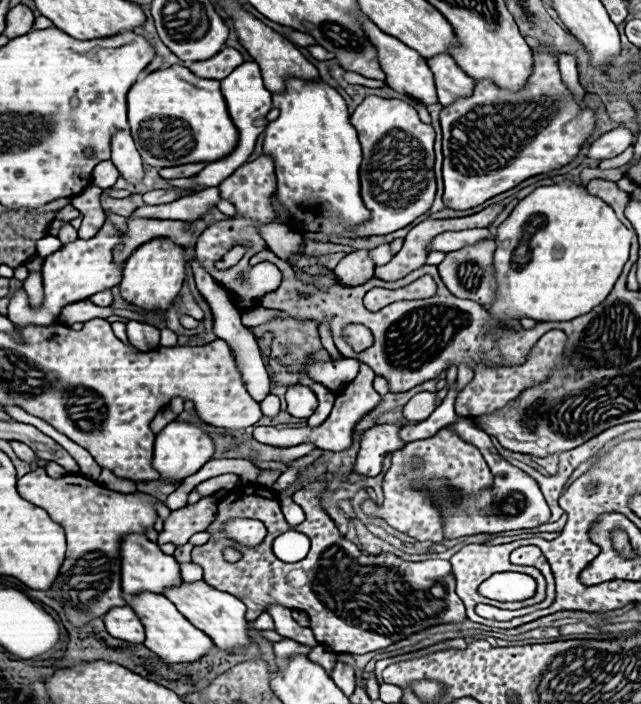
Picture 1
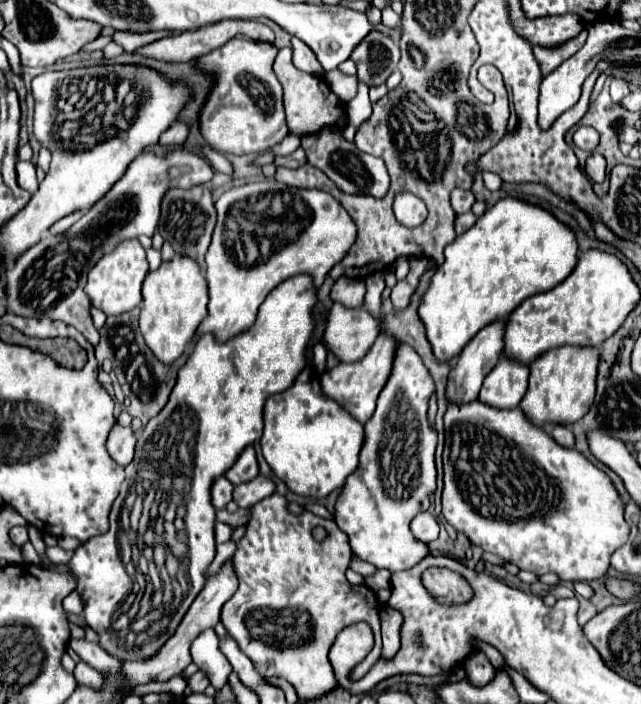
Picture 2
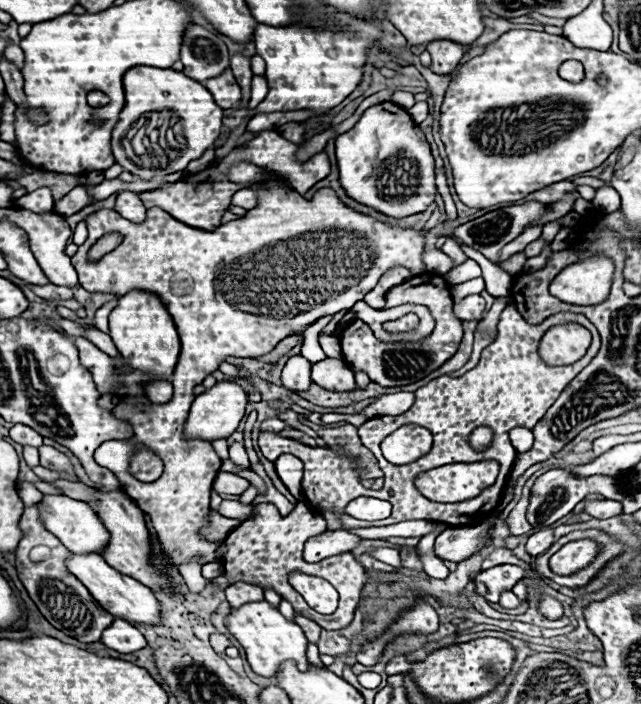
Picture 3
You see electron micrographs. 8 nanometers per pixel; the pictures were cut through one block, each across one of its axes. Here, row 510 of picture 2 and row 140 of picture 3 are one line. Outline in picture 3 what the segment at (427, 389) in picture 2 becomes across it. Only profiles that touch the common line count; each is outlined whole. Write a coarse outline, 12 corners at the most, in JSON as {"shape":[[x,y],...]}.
{"shape":[[392,102],[336,138],[346,194],[386,216],[434,202],[430,146]]}

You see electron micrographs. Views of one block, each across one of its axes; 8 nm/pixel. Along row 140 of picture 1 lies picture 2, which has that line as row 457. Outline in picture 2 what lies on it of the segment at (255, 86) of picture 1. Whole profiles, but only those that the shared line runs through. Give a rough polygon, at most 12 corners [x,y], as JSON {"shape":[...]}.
{"shape":[[244,448],[234,466],[224,474],[232,484],[258,476],[256,452]]}

